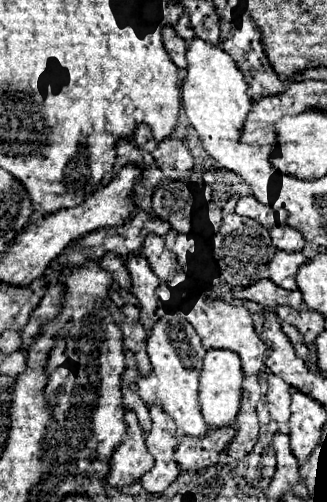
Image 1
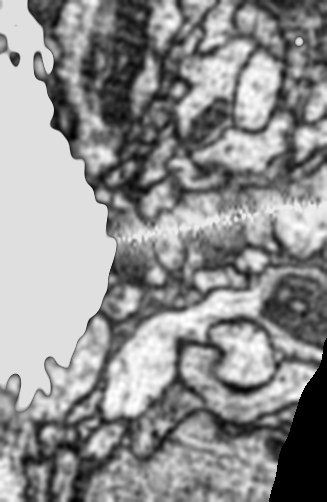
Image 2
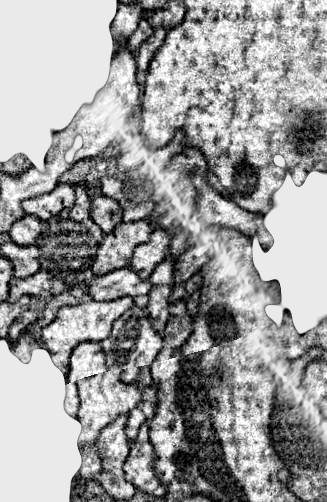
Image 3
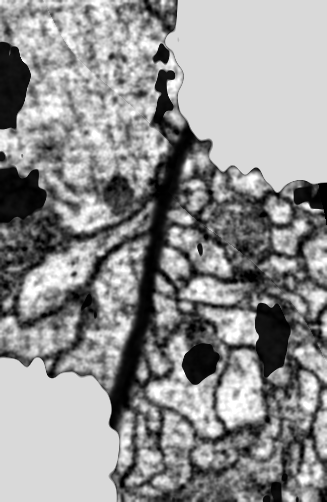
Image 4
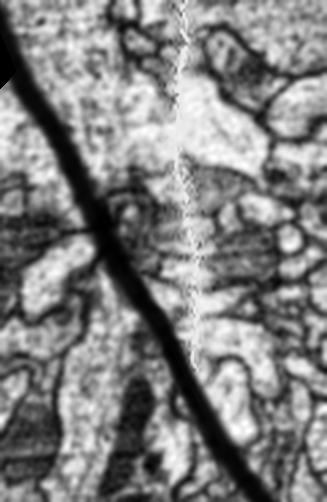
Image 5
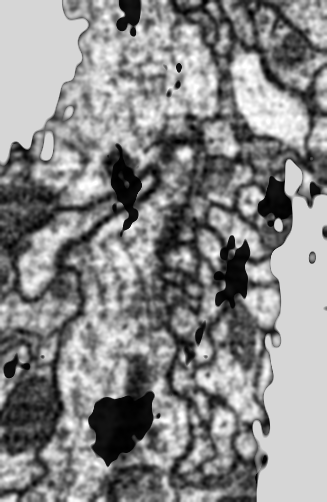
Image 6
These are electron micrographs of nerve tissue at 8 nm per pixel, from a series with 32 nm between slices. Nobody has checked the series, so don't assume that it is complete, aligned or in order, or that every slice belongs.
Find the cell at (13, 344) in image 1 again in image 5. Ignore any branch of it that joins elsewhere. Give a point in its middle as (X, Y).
(52, 372)

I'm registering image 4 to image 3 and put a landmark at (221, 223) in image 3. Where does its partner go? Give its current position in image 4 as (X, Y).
(141, 232)

